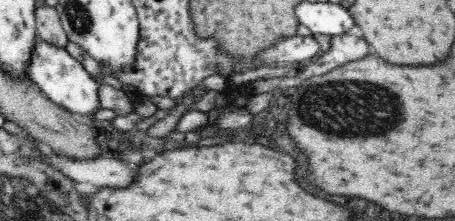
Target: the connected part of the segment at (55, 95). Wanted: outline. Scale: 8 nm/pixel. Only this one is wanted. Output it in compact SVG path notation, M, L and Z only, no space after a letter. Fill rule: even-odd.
M37 37L34 40L34 48L32 48L28 62L28 69L25 69L28 81L36 85L53 103L64 107L81 119L100 110L98 84L82 68L82 64L74 59L65 48L60 48Z

